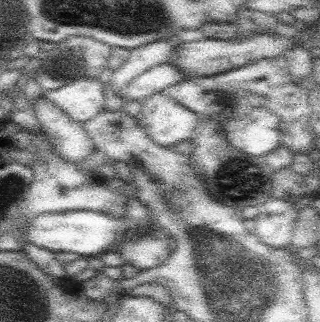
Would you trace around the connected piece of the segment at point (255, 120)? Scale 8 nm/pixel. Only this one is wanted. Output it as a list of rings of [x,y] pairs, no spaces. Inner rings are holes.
[[[266,107],[252,109],[248,115],[224,122],[224,137],[234,149],[262,157],[280,146],[282,119]]]

